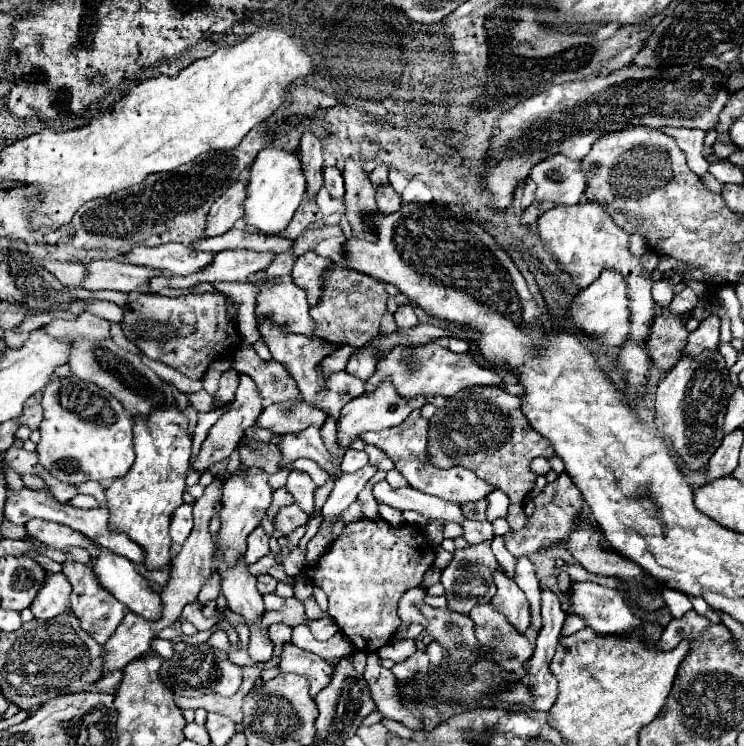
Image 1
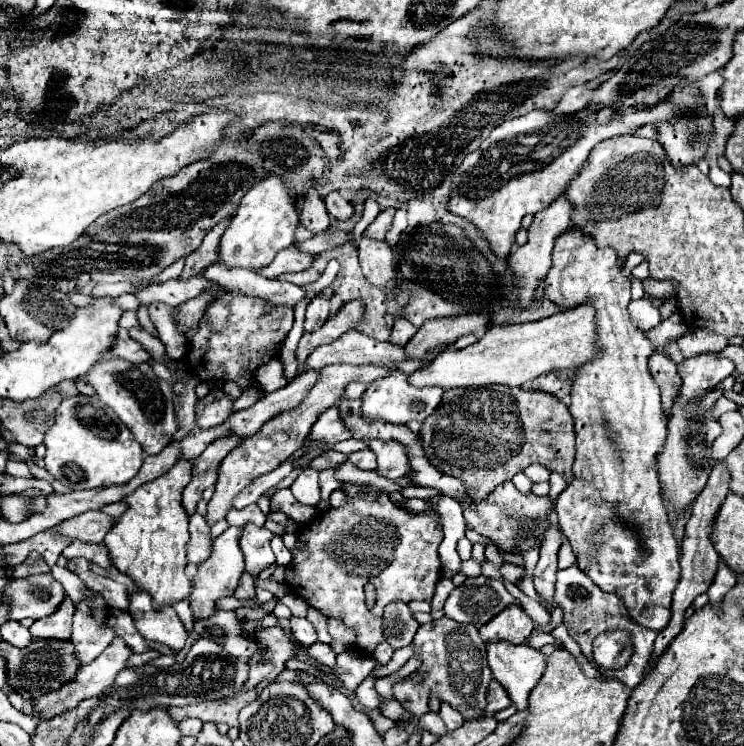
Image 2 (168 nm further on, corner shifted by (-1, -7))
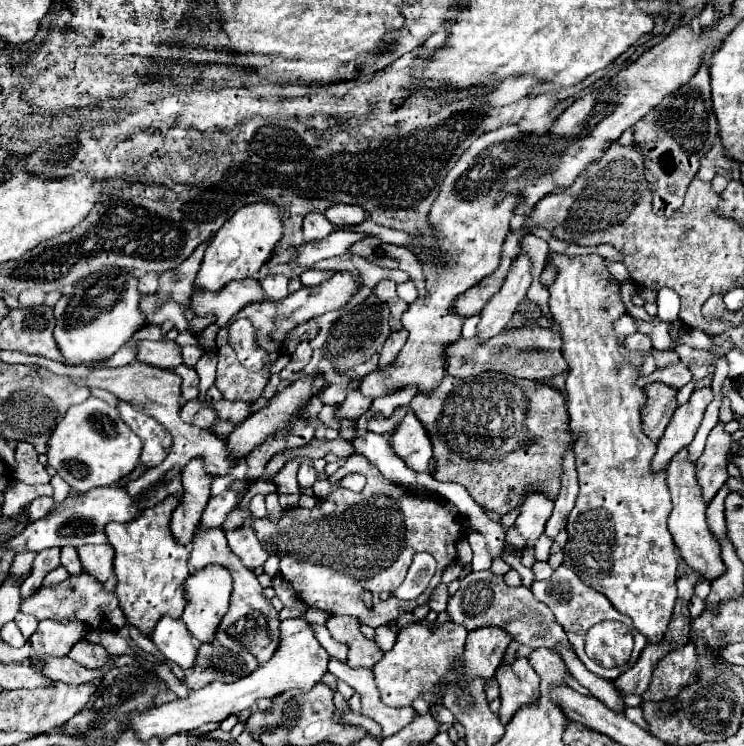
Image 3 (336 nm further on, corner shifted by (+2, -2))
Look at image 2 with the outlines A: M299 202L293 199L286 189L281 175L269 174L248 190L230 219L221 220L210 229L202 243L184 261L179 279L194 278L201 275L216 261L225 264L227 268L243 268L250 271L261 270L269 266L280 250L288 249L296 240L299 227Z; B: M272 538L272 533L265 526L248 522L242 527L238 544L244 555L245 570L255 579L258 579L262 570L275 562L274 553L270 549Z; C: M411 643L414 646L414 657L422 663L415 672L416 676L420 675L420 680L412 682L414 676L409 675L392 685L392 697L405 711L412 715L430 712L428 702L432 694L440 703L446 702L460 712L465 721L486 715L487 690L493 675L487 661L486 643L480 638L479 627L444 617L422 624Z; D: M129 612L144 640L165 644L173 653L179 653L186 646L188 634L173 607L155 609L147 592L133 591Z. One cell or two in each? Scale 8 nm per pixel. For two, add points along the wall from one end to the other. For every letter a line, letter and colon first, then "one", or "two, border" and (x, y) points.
A: two, border (229, 219), (219, 238), (219, 245), (217, 247), (218, 260)
B: one
C: one
D: one

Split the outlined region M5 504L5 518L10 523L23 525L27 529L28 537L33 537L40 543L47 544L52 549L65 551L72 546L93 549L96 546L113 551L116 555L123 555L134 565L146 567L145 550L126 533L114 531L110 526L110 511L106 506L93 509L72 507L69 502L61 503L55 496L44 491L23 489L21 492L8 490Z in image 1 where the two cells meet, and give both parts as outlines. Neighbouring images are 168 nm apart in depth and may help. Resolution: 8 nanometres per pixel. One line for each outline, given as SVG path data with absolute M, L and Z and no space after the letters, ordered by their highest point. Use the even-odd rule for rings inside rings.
M23 489L21 492L8 490L7 500L5 504L5 518L10 523L25 526L30 519L45 519L46 521L54 521L61 523L66 527L70 527L74 531L79 531L91 541L96 543L98 547L104 547L108 551L113 551L116 555L123 555L129 559L134 565L146 567L145 550L136 541L129 538L126 533L114 531L110 526L110 511L106 506L98 506L93 509L80 509L72 507L69 502L61 503L55 499L55 496L44 491L34 491L34 489Z
M30 519L25 523L28 537L33 537L40 543L47 544L52 549L65 551L72 546L93 549L96 543L79 531L74 531L61 523L46 521L45 519Z

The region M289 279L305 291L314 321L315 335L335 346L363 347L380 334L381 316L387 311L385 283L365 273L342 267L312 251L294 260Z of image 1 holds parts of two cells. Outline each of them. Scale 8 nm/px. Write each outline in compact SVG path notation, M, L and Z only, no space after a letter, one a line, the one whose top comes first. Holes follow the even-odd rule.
M312 251L294 260L289 279L305 291L309 306L317 305L321 298L322 272L329 264L329 259Z
M330 262L322 272L322 292L317 305L310 306L315 335L335 346L350 345L354 350L363 347L380 334L381 316L387 311L385 283L365 273Z

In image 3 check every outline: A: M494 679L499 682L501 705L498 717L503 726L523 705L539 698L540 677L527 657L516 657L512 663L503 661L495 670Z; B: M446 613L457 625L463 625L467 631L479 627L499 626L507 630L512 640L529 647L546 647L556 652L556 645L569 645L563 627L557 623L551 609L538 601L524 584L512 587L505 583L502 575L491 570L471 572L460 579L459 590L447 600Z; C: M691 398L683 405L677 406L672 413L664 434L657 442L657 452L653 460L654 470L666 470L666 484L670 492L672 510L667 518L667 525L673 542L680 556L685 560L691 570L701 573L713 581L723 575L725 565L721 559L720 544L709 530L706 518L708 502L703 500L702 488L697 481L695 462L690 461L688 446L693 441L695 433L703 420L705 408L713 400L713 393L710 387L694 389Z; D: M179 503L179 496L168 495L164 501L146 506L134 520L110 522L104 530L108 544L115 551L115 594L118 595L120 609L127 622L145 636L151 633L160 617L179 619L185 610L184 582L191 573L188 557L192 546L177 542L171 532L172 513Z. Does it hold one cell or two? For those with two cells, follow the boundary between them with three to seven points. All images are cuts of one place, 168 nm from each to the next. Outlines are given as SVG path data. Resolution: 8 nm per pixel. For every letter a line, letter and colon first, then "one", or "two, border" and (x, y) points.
A: one
B: one
C: two, border (687, 447), (683, 446), (670, 459), (666, 469)
D: one

